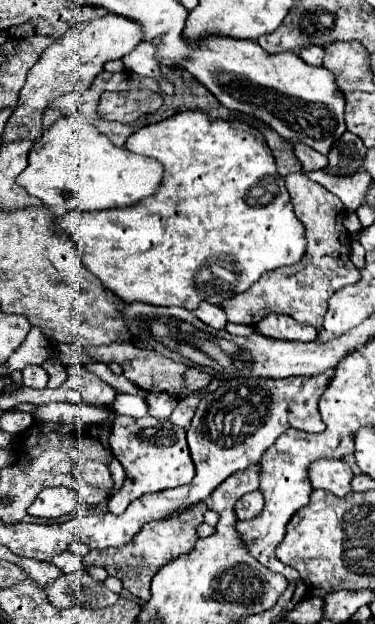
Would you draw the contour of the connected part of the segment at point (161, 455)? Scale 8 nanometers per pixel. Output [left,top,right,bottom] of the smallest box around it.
[107,417,195,515]

